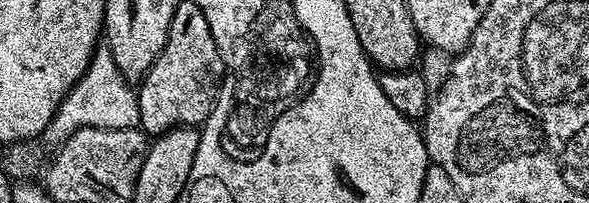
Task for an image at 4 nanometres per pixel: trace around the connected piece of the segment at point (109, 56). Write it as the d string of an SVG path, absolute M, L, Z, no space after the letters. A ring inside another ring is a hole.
M107 47L97 48L93 53L86 71L74 83L74 87L62 99L48 128L44 130L43 140L48 140L52 147L59 147L74 131L82 127L99 129L134 129L140 124L138 93L122 75L114 55Z

